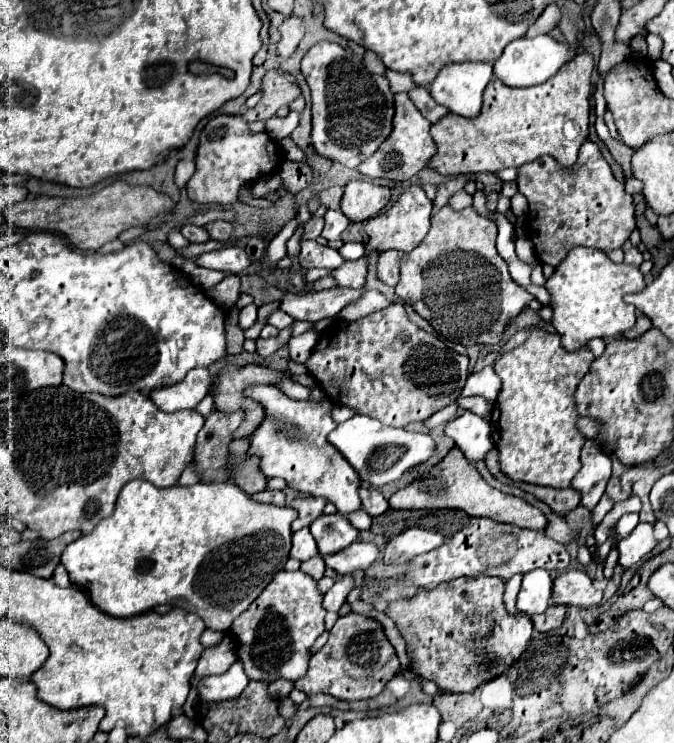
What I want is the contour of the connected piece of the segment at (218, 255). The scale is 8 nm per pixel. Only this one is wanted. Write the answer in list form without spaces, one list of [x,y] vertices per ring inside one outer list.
[[[222,247],[218,251],[198,255],[196,265],[238,275],[250,265],[250,259],[248,259],[248,255],[246,255],[246,251],[242,247]]]

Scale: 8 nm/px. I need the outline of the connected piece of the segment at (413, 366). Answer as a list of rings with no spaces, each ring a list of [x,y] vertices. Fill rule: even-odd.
[[[390,303],[386,309],[374,311],[364,319],[340,319],[336,325],[322,331],[310,359],[306,361],[306,369],[334,405],[352,407],[356,413],[376,417],[384,425],[404,427],[412,421],[428,419],[432,413],[460,397],[468,377],[468,357],[448,349],[438,337],[422,331],[416,323],[412,323],[402,303]]]

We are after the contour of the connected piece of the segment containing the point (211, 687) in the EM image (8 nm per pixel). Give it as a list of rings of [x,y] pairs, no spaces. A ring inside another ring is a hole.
[[[236,661],[226,673],[222,675],[208,675],[208,677],[192,677],[192,689],[198,691],[202,701],[224,701],[236,699],[248,685],[248,677],[242,669],[242,663]]]

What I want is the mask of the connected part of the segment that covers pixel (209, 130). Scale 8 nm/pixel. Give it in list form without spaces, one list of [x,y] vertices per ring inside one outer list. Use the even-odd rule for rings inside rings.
[[[218,115],[208,121],[200,135],[196,171],[186,183],[186,191],[192,201],[202,205],[232,205],[238,201],[240,187],[256,181],[262,175],[276,173],[280,165],[282,153],[278,153],[278,145],[266,133],[252,135],[242,117]]]

